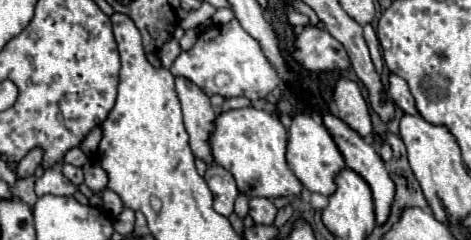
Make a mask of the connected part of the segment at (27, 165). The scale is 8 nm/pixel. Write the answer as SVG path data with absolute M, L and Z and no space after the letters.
M36 146L36 148L32 148L22 160L20 160L20 164L18 164L18 178L24 178L24 176L32 176L34 174L34 170L36 170L36 166L42 162L42 156L44 156L44 150L40 148L40 146Z

